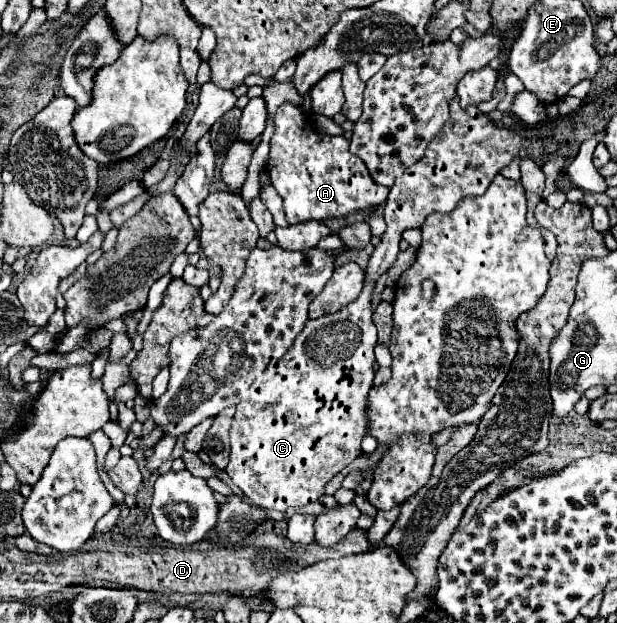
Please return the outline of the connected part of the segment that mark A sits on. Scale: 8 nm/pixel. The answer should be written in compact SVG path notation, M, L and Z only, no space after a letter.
M286 101L278 107L274 121L276 131L270 141L266 171L274 189L284 199L286 221L290 225L300 225L310 219L324 221L328 217L346 217L368 207L380 207L386 201L390 189L374 183L366 165L350 153L350 143L344 137L314 131L304 107Z

